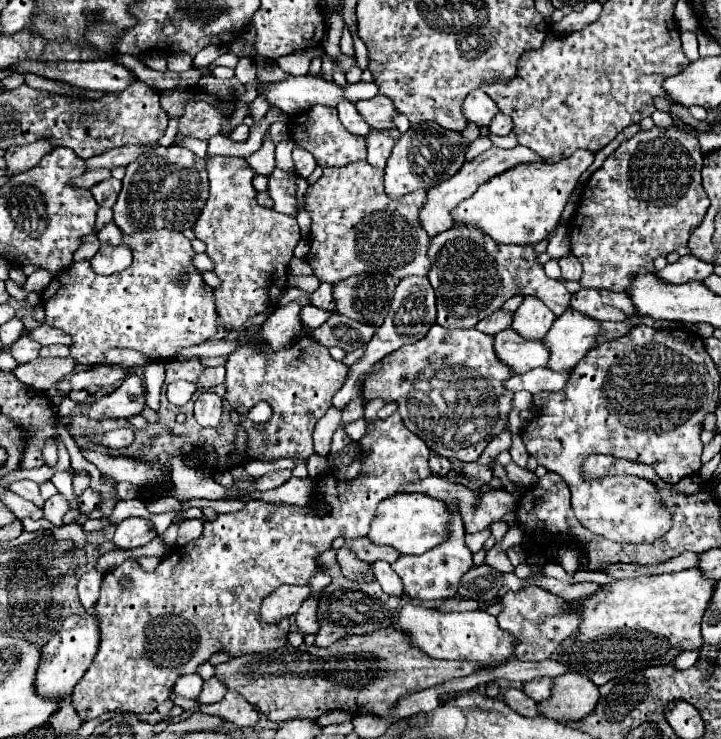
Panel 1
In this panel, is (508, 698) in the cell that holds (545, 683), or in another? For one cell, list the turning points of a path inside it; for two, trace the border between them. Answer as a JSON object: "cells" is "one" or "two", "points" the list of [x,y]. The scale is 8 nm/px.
{"cells":"two","points":[[521,690],[527,696],[529,696],[529,698],[535,699],[535,702],[538,703]]}

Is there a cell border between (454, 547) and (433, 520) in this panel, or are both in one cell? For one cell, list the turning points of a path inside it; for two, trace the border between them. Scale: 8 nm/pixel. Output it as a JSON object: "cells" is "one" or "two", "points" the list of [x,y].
{"cells":"two","points":[[402,555],[421,555],[448,540],[449,528],[452,522],[448,502]]}

